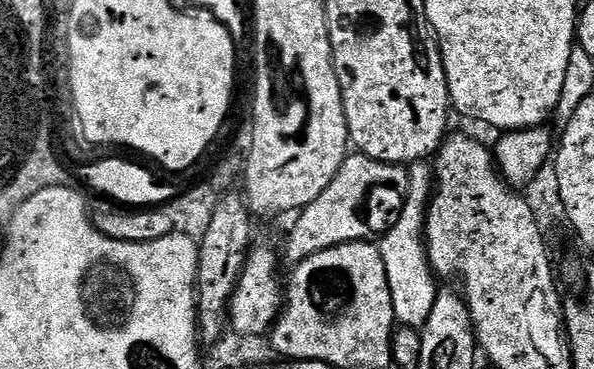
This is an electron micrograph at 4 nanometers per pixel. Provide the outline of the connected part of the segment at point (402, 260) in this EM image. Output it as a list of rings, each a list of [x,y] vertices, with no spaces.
[[[423,159],[410,163],[407,171],[407,201],[403,205],[402,216],[394,222],[389,232],[380,237],[378,247],[385,263],[396,323],[402,327],[405,325],[419,330],[428,322],[429,313],[433,310],[439,291],[434,271],[428,260],[425,239],[426,213],[433,193],[433,168],[426,159]]]

